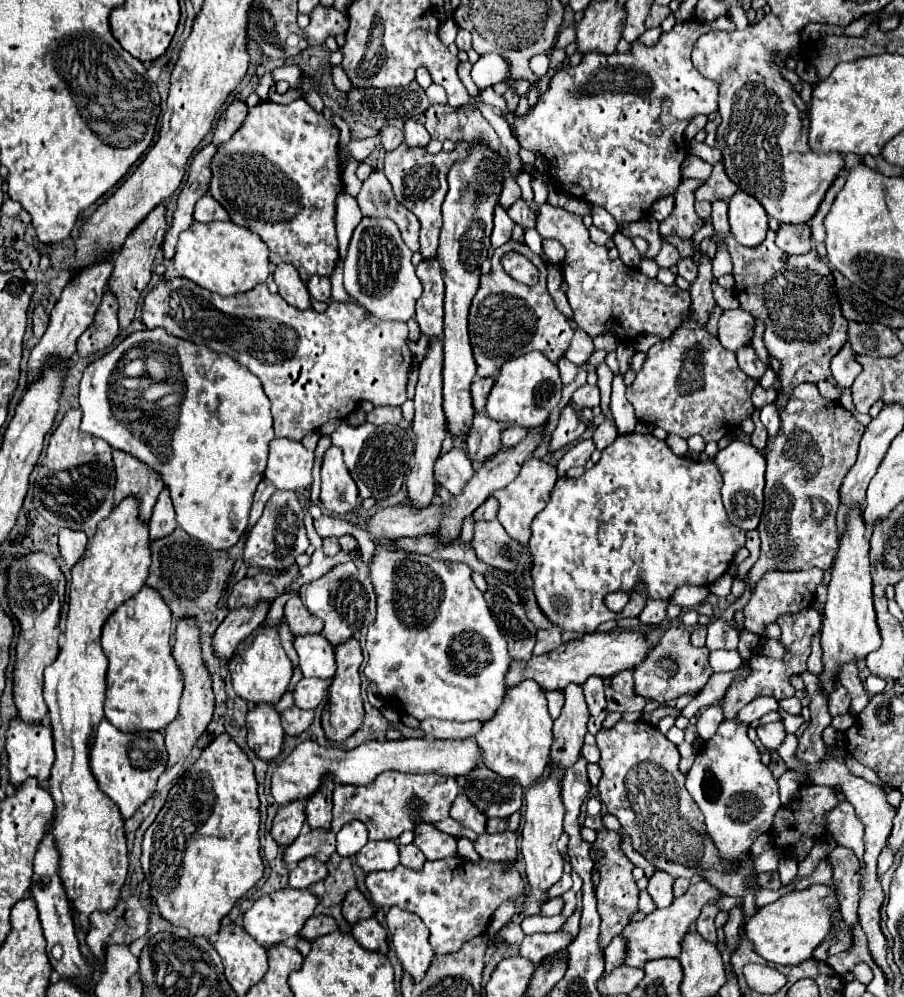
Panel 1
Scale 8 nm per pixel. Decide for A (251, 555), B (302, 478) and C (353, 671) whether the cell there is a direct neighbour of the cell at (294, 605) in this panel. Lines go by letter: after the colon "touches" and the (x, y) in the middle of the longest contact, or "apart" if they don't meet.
A: apart
B: apart
C: apart

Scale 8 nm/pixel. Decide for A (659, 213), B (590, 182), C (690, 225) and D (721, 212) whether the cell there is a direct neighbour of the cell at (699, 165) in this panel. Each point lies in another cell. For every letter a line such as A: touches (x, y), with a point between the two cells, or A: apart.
A: apart
B: touches (682, 164)
C: touches (693, 178)
D: apart

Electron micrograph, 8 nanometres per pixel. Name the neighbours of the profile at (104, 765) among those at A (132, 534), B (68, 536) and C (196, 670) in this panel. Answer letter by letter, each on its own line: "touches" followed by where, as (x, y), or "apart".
A: touches (95, 777)
B: apart
C: touches (165, 750)

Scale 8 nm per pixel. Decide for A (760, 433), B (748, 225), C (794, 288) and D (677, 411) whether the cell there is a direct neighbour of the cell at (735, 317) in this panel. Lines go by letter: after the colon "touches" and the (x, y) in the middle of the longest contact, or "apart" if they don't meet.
A: apart
B: apart
C: touches (749, 312)
D: touches (723, 345)

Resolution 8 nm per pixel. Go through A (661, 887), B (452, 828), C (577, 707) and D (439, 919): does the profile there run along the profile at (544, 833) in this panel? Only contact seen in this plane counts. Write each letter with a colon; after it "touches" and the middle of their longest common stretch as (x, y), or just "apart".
A: apart
B: apart
C: touches (558, 767)
D: touches (526, 890)

